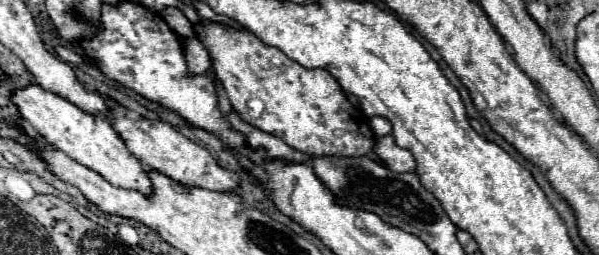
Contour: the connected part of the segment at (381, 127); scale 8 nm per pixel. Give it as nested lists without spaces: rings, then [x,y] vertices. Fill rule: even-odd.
[[[373,116],[373,118],[371,118],[371,128],[373,128],[375,136],[391,134],[391,124],[389,124],[389,120],[385,120],[383,116]]]

